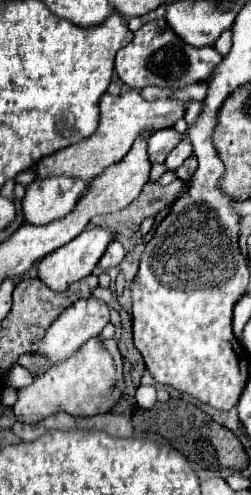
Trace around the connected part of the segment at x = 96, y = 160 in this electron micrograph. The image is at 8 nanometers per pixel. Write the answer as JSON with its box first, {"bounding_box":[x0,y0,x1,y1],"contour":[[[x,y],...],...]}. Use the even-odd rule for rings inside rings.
{"bounding_box":[37,91,187,181],"contour":[[[127,91],[123,95],[109,95],[105,93],[101,97],[101,119],[97,131],[83,139],[81,143],[75,143],[63,151],[57,151],[55,155],[43,157],[37,165],[37,177],[49,177],[49,175],[67,175],[77,177],[83,181],[95,179],[101,175],[109,165],[121,161],[127,151],[131,149],[133,141],[147,129],[147,131],[159,131],[163,127],[173,127],[177,119],[185,117],[187,103],[175,103],[173,99],[157,99],[157,101],[145,101],[137,91]]]}

